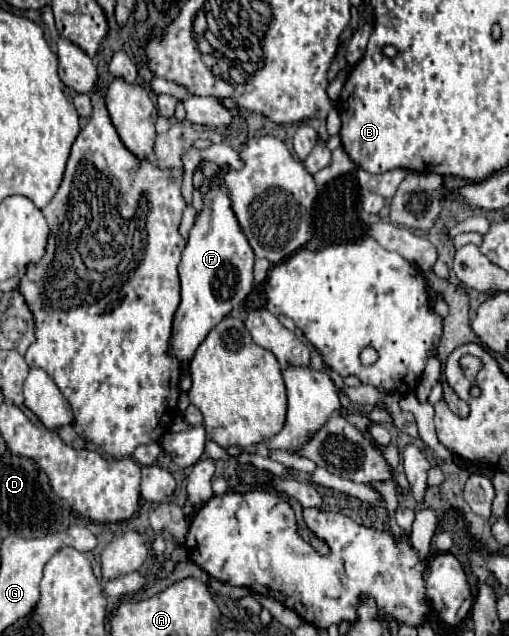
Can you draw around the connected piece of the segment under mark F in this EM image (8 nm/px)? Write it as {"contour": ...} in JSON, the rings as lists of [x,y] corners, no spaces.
{"contour":[[[220,166],[218,182],[204,194],[202,212],[190,230],[182,262],[178,266],[182,282],[182,302],[174,316],[172,328],[172,354],[180,362],[192,360],[196,348],[202,344],[206,334],[252,290],[254,284],[254,250],[250,248],[246,234],[242,232],[234,210],[230,208],[230,196],[220,188],[222,176],[228,166]]]}

